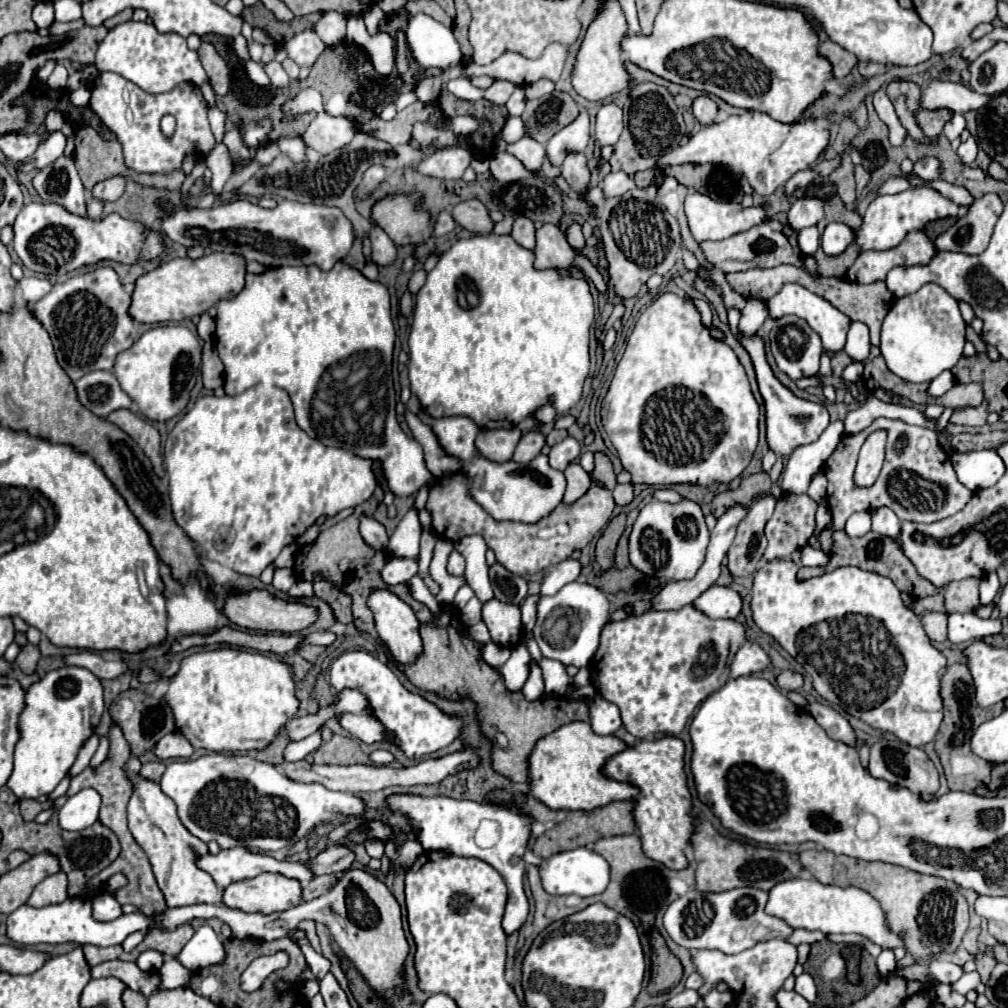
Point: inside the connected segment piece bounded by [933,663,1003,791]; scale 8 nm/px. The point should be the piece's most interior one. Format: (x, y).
(965, 772)

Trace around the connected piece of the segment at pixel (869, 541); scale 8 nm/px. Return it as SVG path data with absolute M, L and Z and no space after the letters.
M833 531L833 549L829 555L829 565L827 567L801 567L797 577L799 579L817 577L817 575L823 575L825 571L833 571L843 565L853 565L853 567L859 567L865 571L885 575L885 577L893 579L893 583L899 587L899 591L907 593L907 557L901 551L899 539L891 539L891 537L885 537L879 533L867 533L863 537L849 537L845 531Z

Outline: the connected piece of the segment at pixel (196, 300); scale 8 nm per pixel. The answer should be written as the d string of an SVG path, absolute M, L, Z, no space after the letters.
M209 253L201 259L173 259L163 263L135 281L135 291L131 295L129 317L137 323L165 323L183 321L205 313L219 299L239 293L245 285L245 261L231 253Z

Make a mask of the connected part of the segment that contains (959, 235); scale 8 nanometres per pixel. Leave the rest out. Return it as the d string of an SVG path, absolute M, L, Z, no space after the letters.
M989 193L975 199L971 211L935 239L935 249L961 251L969 255L983 253L985 247L989 245L991 233L1001 213L1003 213L1003 203L999 195Z

